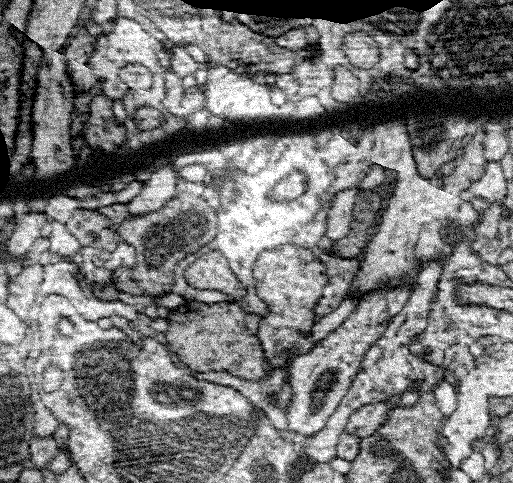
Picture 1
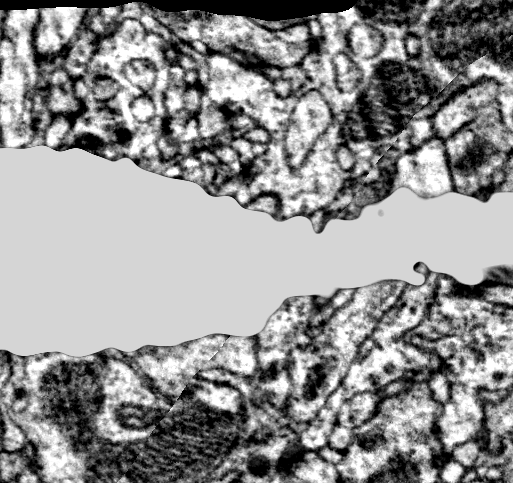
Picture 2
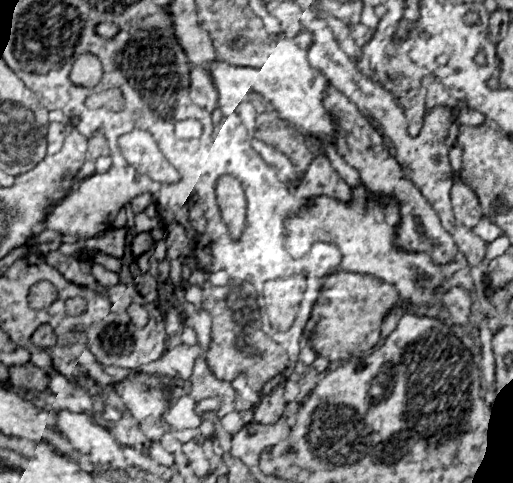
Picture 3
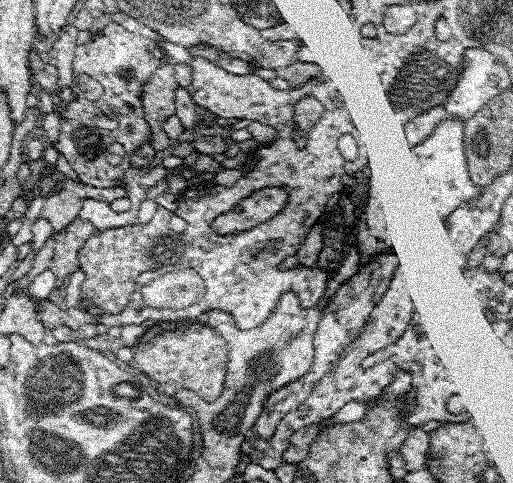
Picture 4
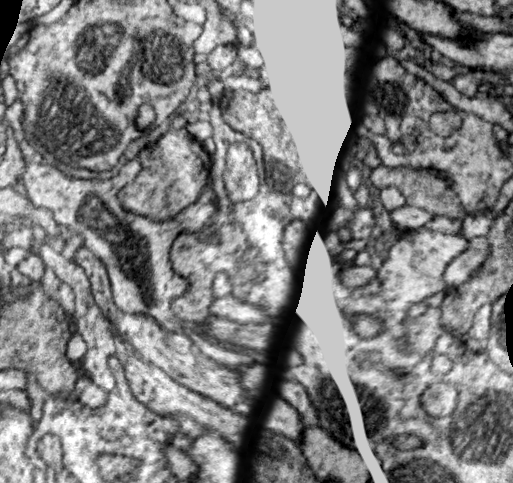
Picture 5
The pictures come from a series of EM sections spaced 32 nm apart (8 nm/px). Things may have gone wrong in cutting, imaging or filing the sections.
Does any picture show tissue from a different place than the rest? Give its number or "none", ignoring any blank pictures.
none

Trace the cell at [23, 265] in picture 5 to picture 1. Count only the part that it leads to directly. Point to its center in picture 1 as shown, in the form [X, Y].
[349, 448]

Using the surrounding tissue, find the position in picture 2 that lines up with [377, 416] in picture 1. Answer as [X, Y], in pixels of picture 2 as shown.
[371, 407]

